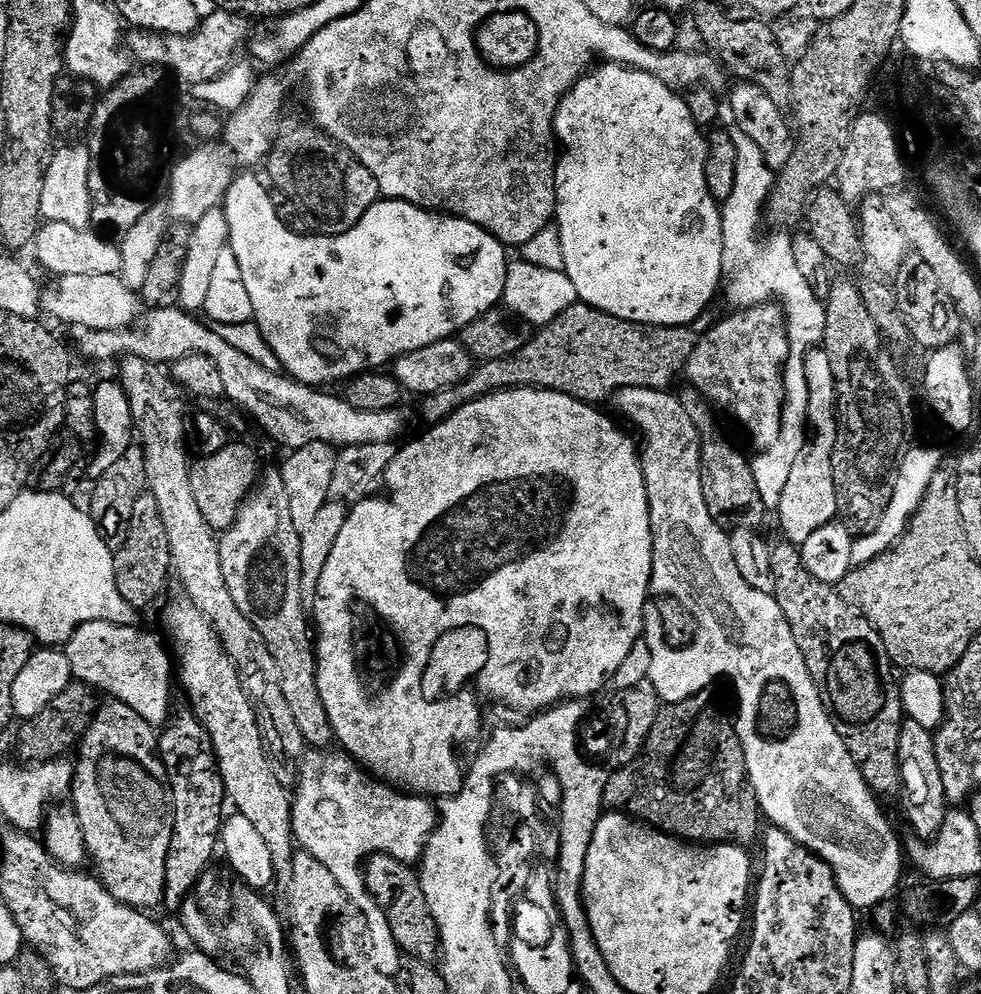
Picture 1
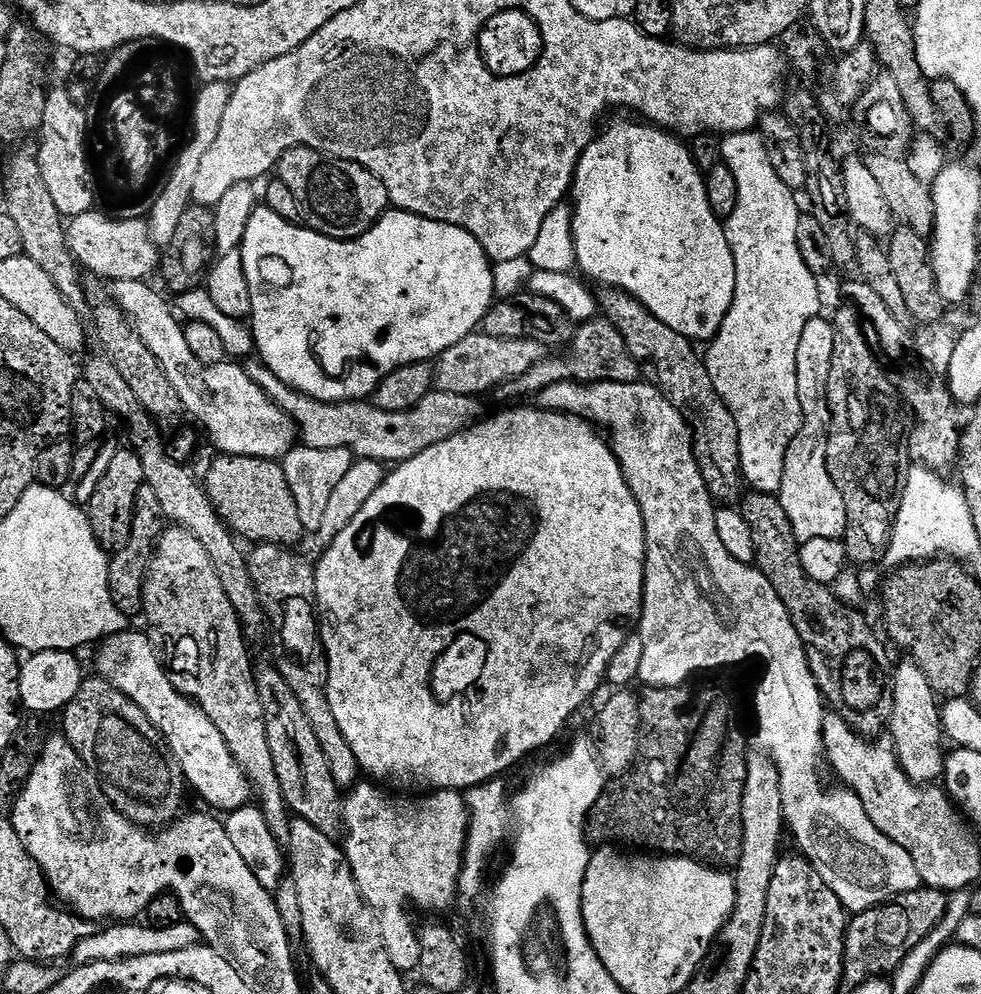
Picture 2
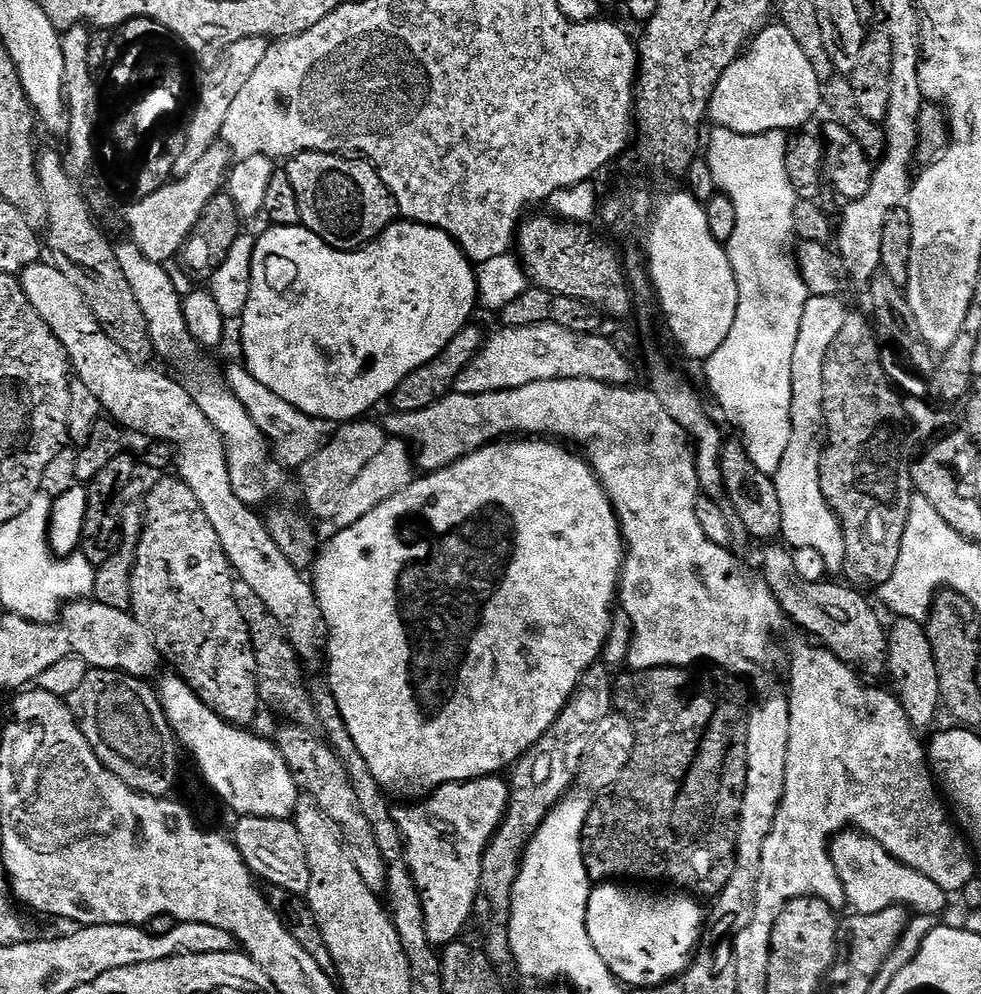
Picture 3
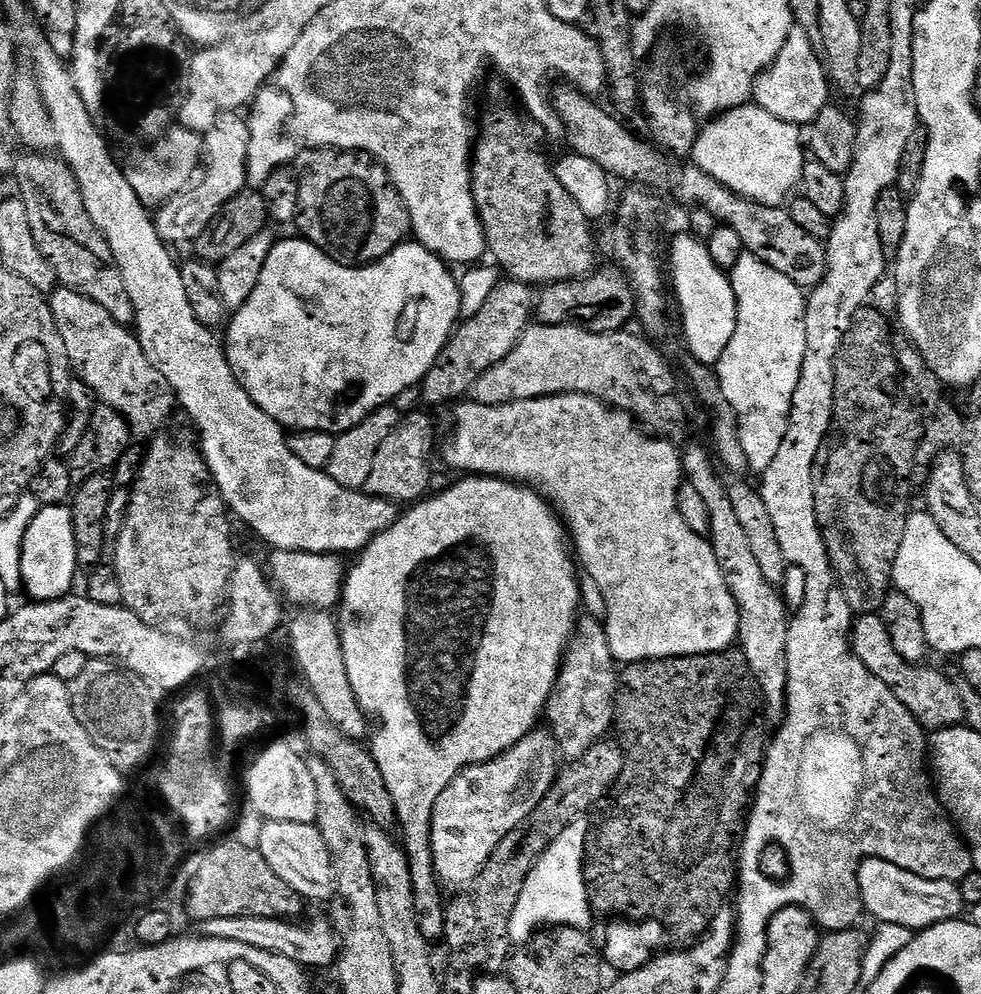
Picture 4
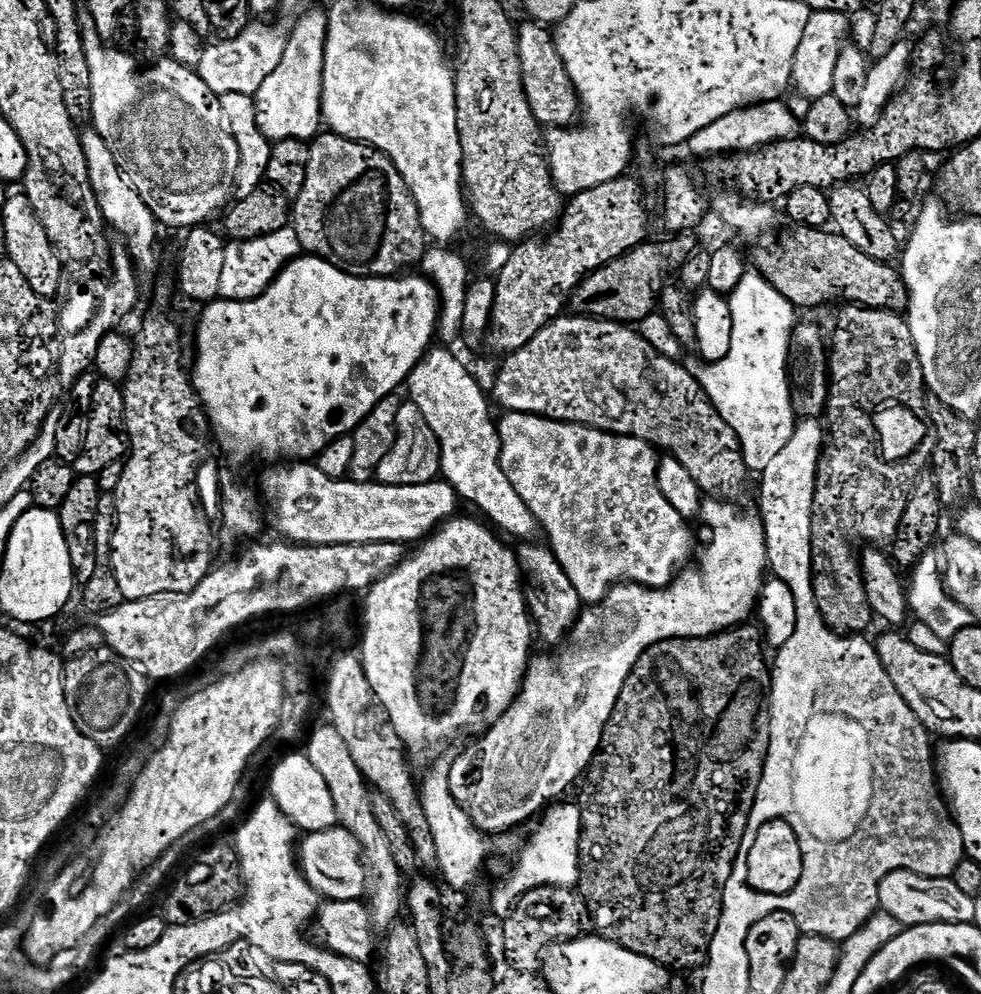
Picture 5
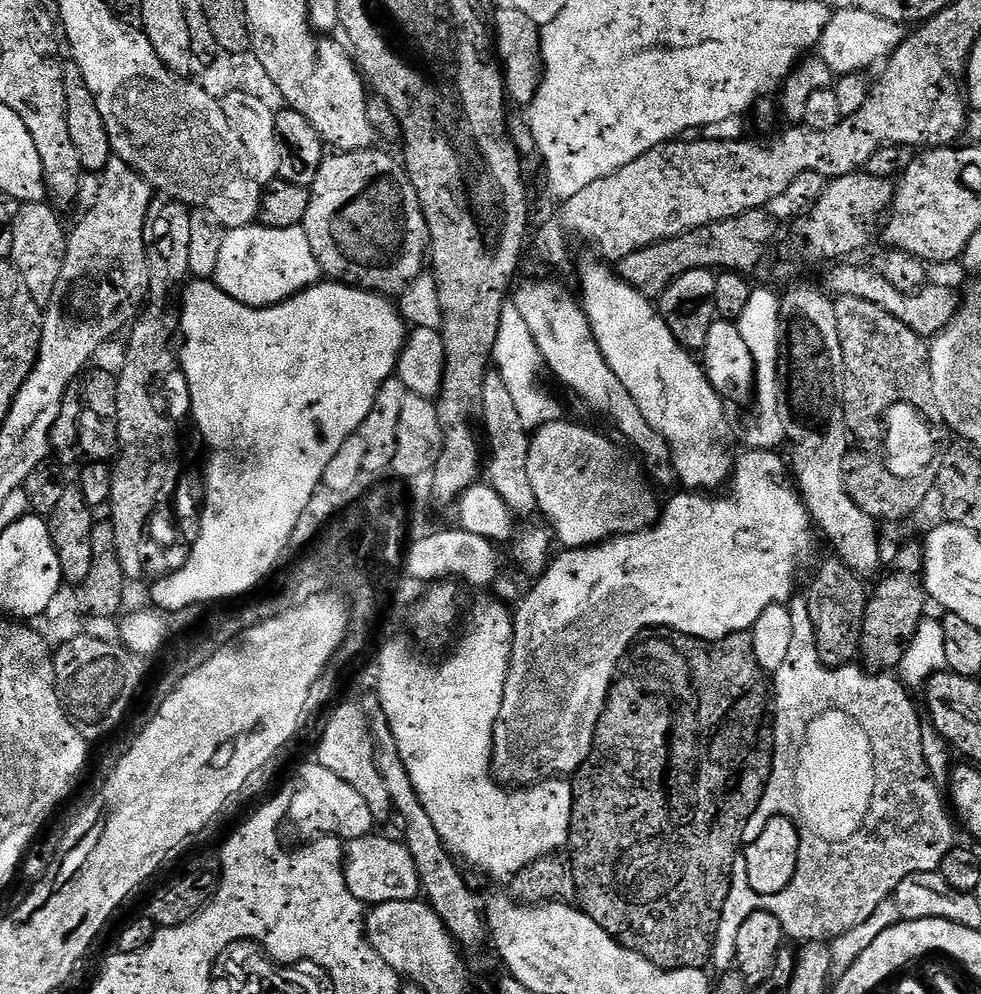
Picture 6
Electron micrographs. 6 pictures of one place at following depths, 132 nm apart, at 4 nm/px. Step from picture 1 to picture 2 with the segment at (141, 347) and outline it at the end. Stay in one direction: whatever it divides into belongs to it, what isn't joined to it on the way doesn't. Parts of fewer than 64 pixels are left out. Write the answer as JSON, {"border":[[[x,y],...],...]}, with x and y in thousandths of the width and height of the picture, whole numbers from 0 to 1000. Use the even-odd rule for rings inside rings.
{"border":[[[257,360],[253,364],[253,379],[301,425],[309,450],[320,453],[356,451],[360,460],[386,463],[392,469],[403,469],[430,457],[430,453],[438,453],[438,449],[446,445],[455,445],[455,441],[466,439],[486,422],[486,399],[455,396],[448,392],[437,394],[434,400],[430,400],[430,404],[413,414],[394,414],[383,410],[378,404],[365,402],[354,402],[352,406],[333,406],[301,394],[270,370],[264,361]]]}

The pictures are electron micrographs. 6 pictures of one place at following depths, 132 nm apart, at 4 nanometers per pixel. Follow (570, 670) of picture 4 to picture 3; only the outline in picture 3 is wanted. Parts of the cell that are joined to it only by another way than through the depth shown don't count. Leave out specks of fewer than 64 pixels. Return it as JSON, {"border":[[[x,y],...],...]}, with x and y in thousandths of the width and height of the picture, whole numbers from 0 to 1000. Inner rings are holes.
{"border":[[[610,666],[604,672],[597,674],[597,678],[593,678],[586,698],[577,706],[561,734],[557,734],[557,738],[552,738],[546,749],[534,758],[521,774],[523,777],[520,780],[518,814],[514,826],[508,831],[497,854],[493,856],[489,897],[485,900],[483,914],[484,929],[493,933],[491,957],[497,961],[497,967],[511,983],[517,984],[524,978],[518,929],[522,923],[522,896],[534,859],[556,823],[584,796],[583,788],[588,788],[593,763],[597,763],[597,755],[601,755],[610,726],[614,726],[614,722],[618,722],[626,714],[626,680],[619,675],[623,676],[615,667]]]}

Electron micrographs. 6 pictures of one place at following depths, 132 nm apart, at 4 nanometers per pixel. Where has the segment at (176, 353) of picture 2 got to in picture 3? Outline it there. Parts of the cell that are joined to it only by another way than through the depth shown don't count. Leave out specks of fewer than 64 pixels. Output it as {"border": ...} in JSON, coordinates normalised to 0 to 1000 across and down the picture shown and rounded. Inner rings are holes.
{"border":[[[242,368],[234,371],[232,378],[230,377],[230,388],[250,409],[251,416],[260,425],[263,433],[267,433],[281,462],[290,468],[291,472],[304,473],[326,452],[328,438],[326,439],[325,431],[327,430],[323,424],[308,416],[302,409],[296,408],[296,404],[287,404],[287,400],[283,400],[279,392],[271,392],[271,388],[267,388],[263,380],[256,378],[252,370]]]}

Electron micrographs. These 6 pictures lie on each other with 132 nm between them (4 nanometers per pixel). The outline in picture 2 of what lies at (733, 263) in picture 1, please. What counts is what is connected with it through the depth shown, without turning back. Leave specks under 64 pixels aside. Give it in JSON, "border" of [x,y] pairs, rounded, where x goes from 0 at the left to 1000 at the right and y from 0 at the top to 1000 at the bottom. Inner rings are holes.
{"border":[[[764,131],[761,133],[747,133],[739,136],[734,142],[736,163],[744,171],[748,171],[748,179],[752,179],[752,207],[748,211],[748,215],[741,218],[740,232],[742,242],[744,243],[744,252],[748,256],[748,268],[750,269],[750,287],[748,288],[748,304],[744,308],[744,312],[740,316],[740,320],[736,324],[736,328],[732,332],[732,336],[726,339],[721,347],[722,354],[718,358],[718,366],[722,369],[724,376],[724,384],[728,384],[728,392],[732,392],[732,396],[736,400],[736,404],[740,404],[740,408],[744,412],[744,416],[748,416],[748,425],[754,434],[754,468],[758,474],[758,485],[764,492],[773,495],[794,496],[797,489],[797,477],[799,476],[799,466],[801,465],[801,453],[805,453],[805,445],[809,445],[809,441],[813,437],[813,433],[819,429],[820,422],[818,421],[818,404],[813,404],[813,344],[818,344],[818,332],[822,332],[822,324],[833,321],[837,317],[836,314],[836,290],[834,279],[827,274],[819,263],[818,256],[814,255],[812,228],[813,221],[818,214],[818,209],[811,206],[812,199],[809,193],[793,179],[790,174],[789,167],[786,166],[786,161],[783,158],[782,147],[779,143],[779,138],[774,132]]]}

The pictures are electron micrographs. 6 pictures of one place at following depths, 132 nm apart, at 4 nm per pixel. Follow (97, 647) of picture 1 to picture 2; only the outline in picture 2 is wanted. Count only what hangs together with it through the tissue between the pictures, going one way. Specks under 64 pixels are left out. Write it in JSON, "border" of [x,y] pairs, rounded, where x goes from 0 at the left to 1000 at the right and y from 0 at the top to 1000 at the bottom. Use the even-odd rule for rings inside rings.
{"border":[[[138,634],[122,636],[109,641],[101,652],[98,660],[101,683],[110,684],[124,694],[146,714],[149,722],[153,722],[186,775],[191,792],[195,796],[197,793],[213,809],[213,814],[225,813],[225,818],[231,819],[250,812],[259,801],[256,787],[243,771],[239,759],[234,759],[226,738],[222,738],[222,730],[173,686],[164,657],[159,655],[150,639]]]}

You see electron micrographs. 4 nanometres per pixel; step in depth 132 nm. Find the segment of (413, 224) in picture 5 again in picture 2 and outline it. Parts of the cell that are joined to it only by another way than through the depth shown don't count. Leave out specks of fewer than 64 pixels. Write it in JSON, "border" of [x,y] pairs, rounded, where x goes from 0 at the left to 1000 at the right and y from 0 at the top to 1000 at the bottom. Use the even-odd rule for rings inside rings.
{"border":[[[297,149],[295,153],[290,153],[283,166],[283,180],[292,183],[300,199],[304,199],[309,224],[319,233],[327,233],[341,241],[363,241],[373,235],[373,231],[377,231],[391,216],[397,204],[393,187],[389,187],[389,183],[377,171],[356,161],[339,161],[319,149]]]}

